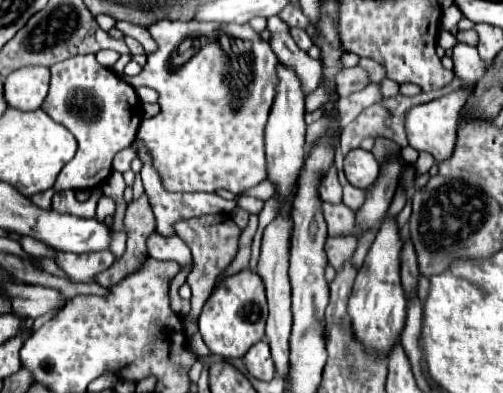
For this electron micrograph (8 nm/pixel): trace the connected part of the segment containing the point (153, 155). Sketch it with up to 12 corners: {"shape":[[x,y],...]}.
{"shape":[[249,24],[147,28],[133,88],[167,192],[267,178],[277,56]]}

